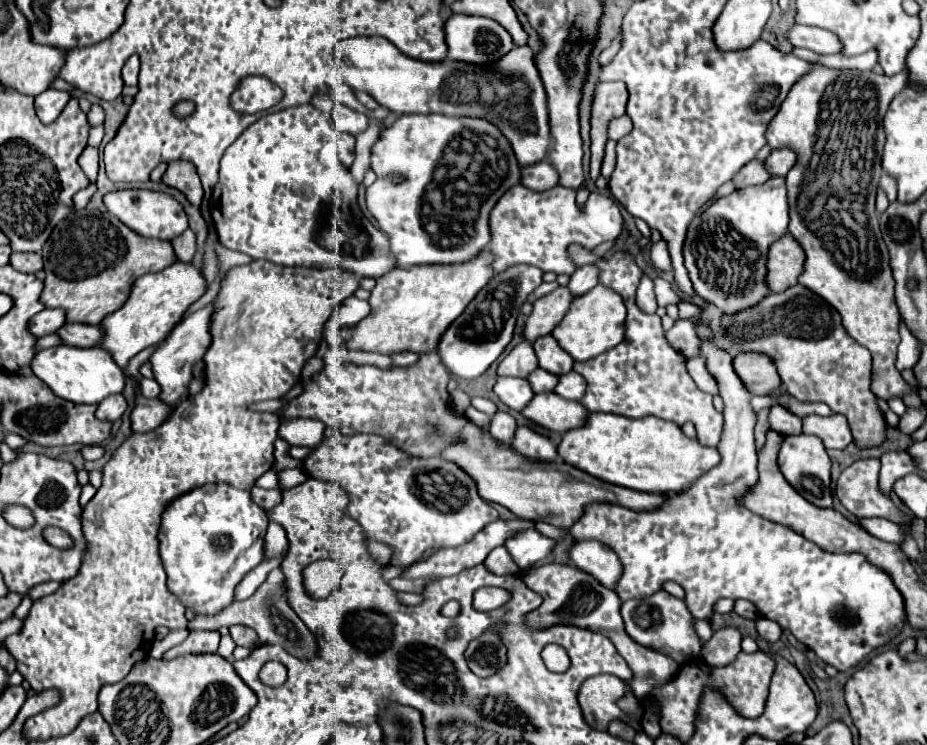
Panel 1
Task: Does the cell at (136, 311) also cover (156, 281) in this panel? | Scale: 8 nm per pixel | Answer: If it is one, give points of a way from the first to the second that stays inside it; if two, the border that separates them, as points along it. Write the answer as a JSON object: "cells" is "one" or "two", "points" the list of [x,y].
{"cells":"one","points":[[150,299]]}

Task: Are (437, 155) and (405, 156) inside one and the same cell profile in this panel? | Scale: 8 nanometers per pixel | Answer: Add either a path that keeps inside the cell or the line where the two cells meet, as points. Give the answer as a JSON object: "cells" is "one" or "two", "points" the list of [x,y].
{"cells":"one","points":[[415,156]]}

